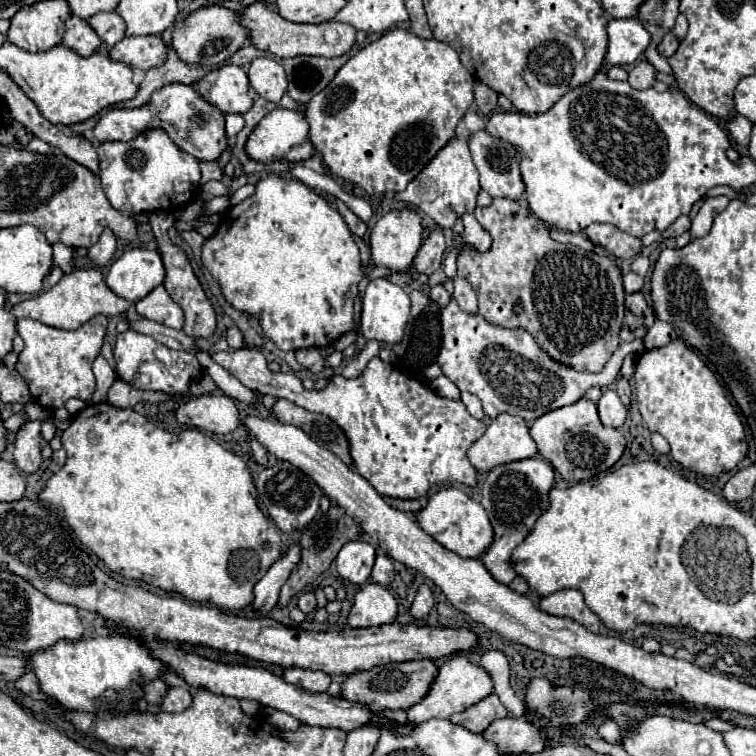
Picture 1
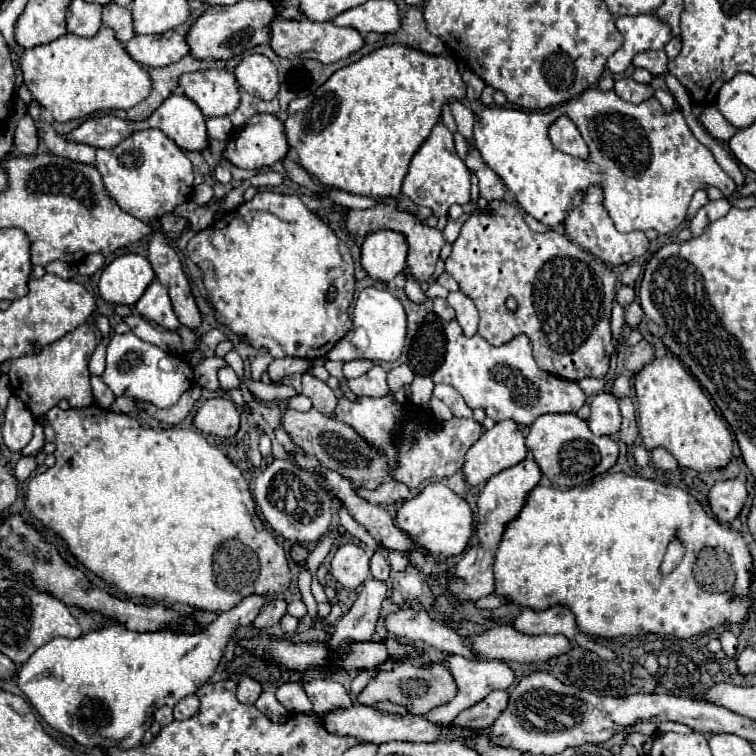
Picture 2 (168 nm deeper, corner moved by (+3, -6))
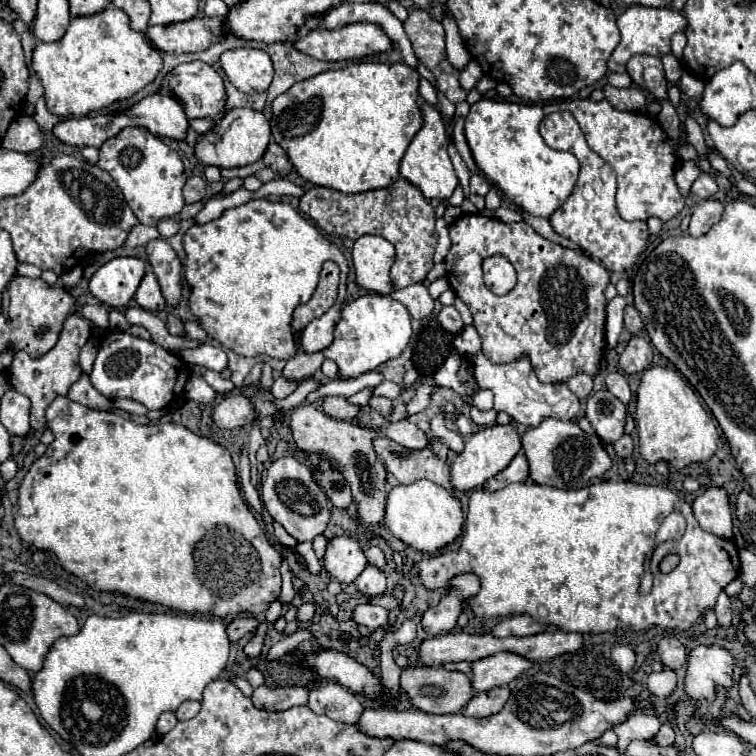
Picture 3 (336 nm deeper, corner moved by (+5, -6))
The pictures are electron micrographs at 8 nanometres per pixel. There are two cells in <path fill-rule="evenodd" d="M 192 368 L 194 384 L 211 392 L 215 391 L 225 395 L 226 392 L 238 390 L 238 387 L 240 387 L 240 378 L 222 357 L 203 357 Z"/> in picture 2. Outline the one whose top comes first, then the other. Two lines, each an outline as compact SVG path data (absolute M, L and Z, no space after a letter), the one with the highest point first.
M203 357L197 365L192 366L194 372L194 384L209 391L219 393L218 372L227 363L222 357Z
M229 365L222 367L218 372L219 393L225 395L230 390L238 390L240 378Z

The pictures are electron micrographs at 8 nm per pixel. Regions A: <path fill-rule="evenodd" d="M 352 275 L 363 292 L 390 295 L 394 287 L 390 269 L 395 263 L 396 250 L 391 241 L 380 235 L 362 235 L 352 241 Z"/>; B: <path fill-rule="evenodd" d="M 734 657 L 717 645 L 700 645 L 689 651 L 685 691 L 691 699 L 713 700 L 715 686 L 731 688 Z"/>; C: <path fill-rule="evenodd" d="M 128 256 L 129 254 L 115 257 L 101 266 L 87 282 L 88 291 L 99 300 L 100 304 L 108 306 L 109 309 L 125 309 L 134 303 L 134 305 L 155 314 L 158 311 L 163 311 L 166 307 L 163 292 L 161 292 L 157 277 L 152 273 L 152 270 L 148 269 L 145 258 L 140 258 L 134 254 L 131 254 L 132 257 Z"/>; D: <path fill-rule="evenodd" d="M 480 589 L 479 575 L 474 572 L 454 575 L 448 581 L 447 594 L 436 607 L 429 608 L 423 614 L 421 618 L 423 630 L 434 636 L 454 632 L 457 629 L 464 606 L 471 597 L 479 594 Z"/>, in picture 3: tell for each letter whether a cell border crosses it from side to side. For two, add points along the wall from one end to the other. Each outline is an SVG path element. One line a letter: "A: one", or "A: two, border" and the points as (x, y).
A: one
B: one
C: two, border (147, 267), (133, 295), (133, 302)
D: one

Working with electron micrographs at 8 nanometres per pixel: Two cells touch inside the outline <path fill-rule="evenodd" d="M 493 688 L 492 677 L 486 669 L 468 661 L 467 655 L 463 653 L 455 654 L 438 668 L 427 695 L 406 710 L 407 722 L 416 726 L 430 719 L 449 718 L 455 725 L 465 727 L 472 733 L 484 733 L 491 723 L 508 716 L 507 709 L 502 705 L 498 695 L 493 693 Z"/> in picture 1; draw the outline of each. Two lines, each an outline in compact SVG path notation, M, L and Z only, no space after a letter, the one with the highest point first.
M463 653L455 654L438 668L436 678L430 684L427 695L406 710L407 722L409 725L416 726L430 719L447 719L454 713L461 713L491 695L493 688L492 677L486 669L468 661L467 655Z
M492 692L491 695L461 713L454 713L449 719L455 725L465 727L472 733L481 734L491 723L506 716L508 716L507 709L502 705L498 695Z

